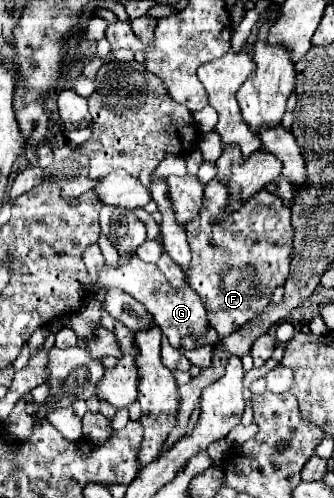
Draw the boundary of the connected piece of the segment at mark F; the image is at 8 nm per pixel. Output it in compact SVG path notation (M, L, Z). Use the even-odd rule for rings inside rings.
M210 180L204 190L200 214L186 224L188 244L192 250L188 284L200 294L210 326L220 336L232 334L270 304L272 290L282 286L288 278L288 266L294 252L294 228L290 224L292 212L278 194L260 190L248 198L240 210L232 212L224 224L210 224L210 218L222 212L226 202L226 188L218 180ZM234 270L244 272L246 276L238 278L234 276Z

